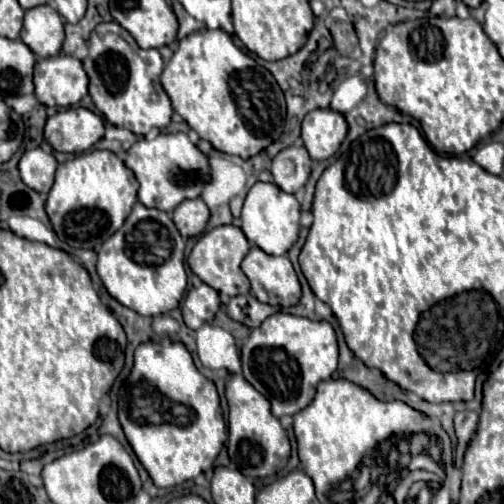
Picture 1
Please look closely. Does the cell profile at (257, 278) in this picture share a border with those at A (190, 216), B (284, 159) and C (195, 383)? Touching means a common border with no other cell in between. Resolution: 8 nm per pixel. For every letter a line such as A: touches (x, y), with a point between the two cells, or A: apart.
A: apart
B: apart
C: apart

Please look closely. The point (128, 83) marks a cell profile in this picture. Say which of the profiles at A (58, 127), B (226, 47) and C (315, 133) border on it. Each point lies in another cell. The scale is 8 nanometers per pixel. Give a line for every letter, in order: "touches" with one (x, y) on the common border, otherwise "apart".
A: touches (101, 115)
B: touches (164, 88)
C: apart

